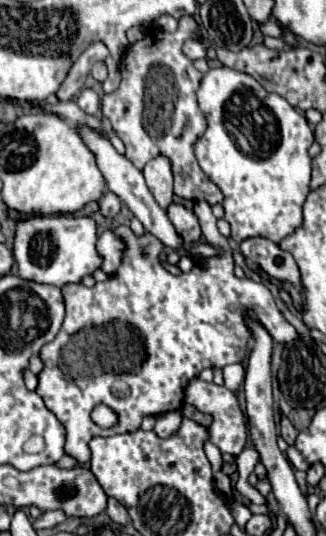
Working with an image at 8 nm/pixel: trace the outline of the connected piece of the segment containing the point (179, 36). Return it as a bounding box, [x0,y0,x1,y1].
[102,16,222,206]

